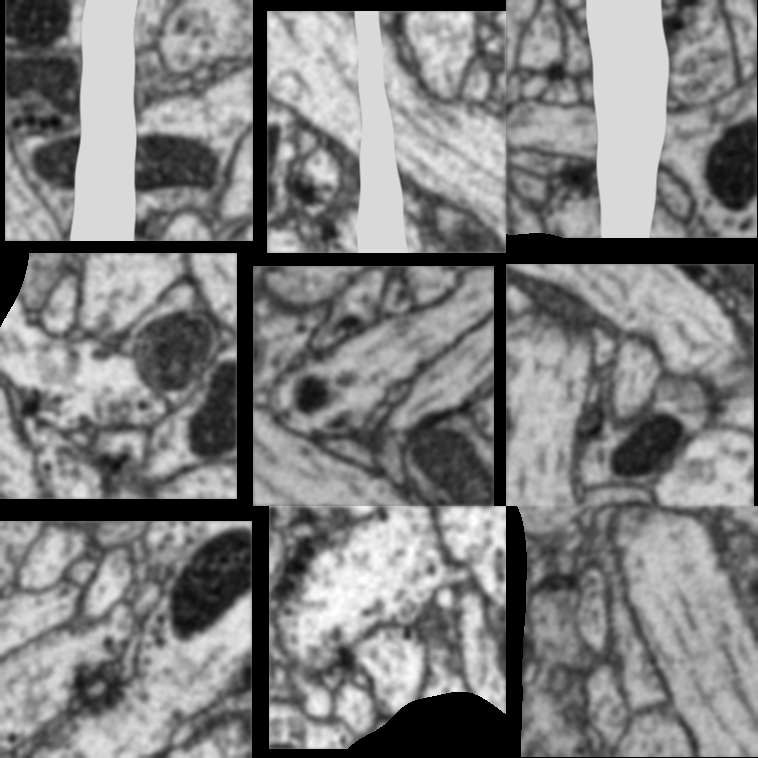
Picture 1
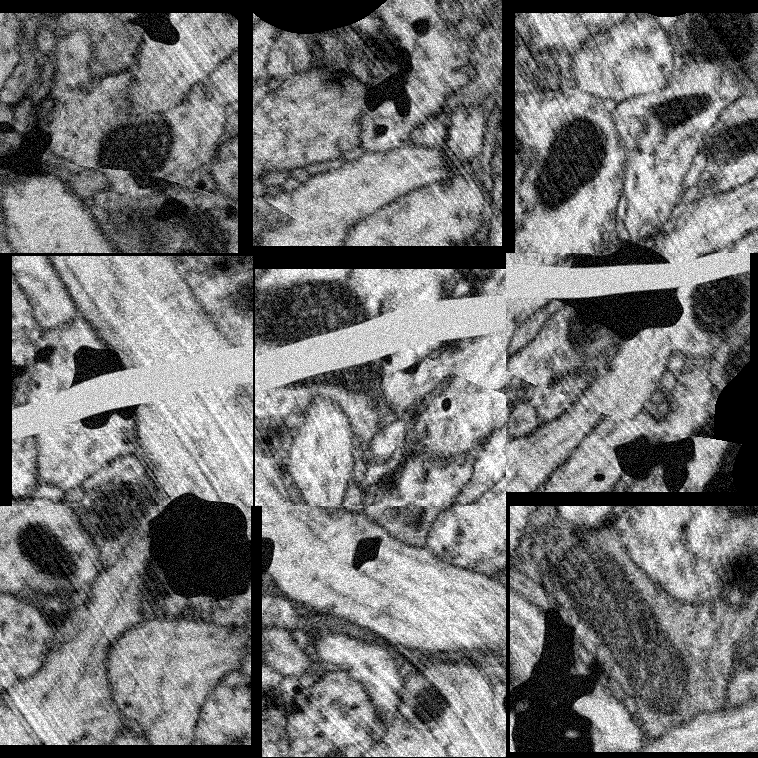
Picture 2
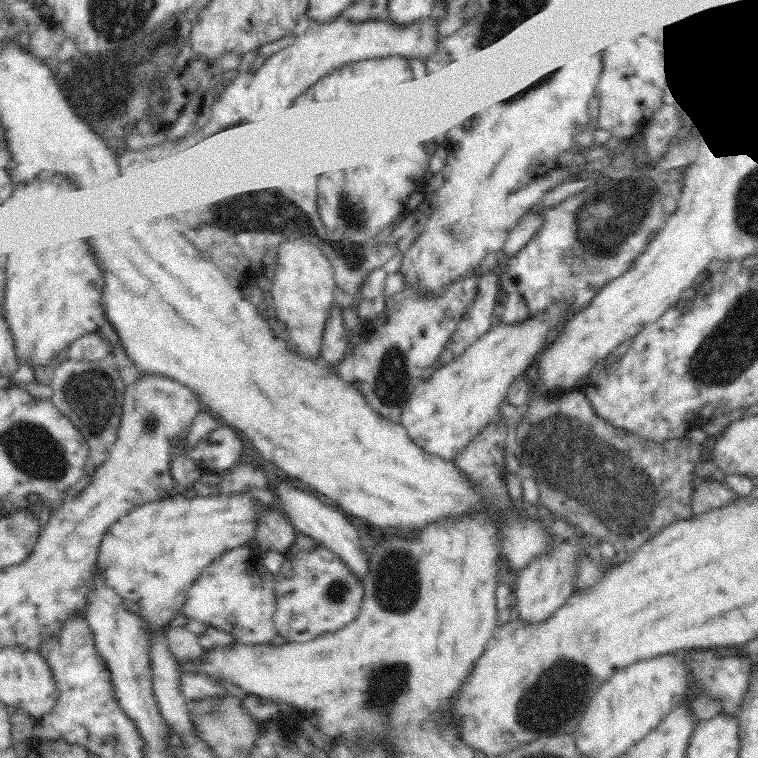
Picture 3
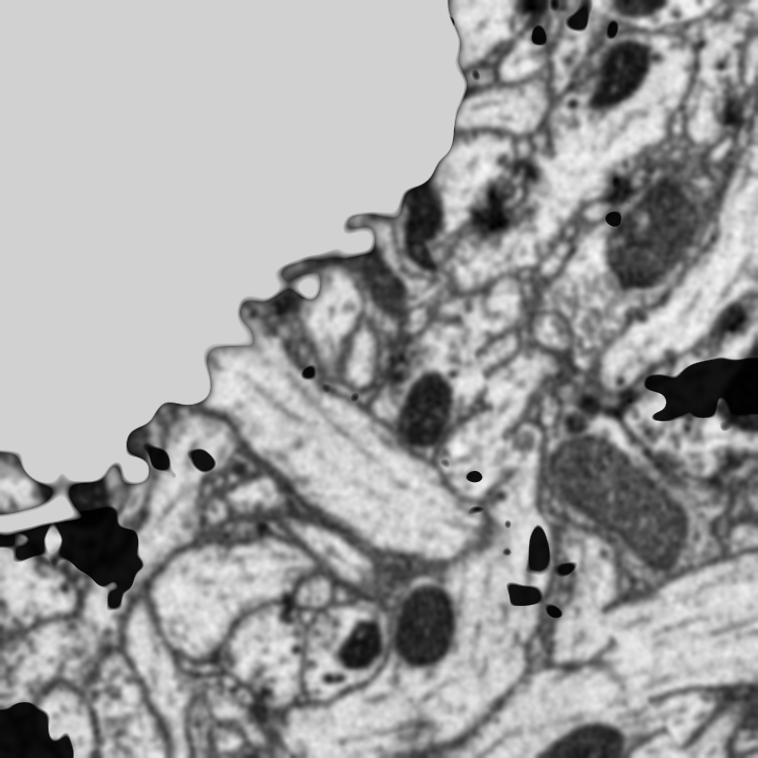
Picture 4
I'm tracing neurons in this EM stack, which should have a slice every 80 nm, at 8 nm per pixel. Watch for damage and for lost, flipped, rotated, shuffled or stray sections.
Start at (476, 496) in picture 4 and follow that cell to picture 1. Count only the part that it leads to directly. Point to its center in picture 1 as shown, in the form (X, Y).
(329, 397)

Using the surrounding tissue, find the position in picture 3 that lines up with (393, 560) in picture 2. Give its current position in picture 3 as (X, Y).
(365, 433)

